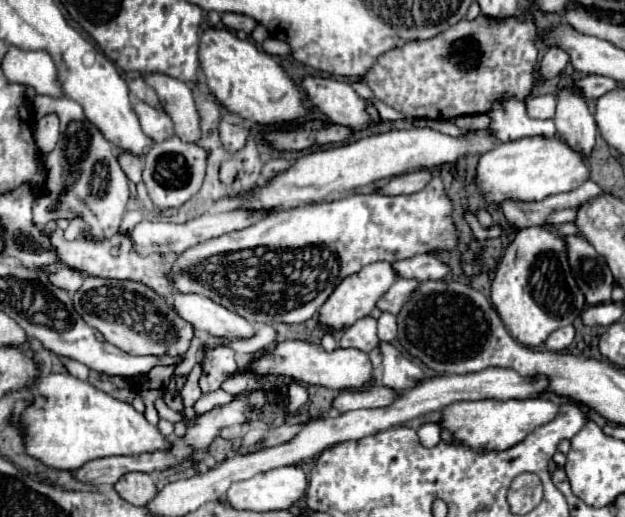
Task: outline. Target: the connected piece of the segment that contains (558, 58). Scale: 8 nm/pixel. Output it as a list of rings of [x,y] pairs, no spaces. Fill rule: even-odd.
[[[551,47],[551,49],[543,55],[543,59],[541,59],[541,67],[539,67],[541,77],[543,77],[545,81],[557,77],[557,75],[565,69],[567,61],[569,61],[569,57],[567,57],[567,53],[565,53],[563,49]]]

